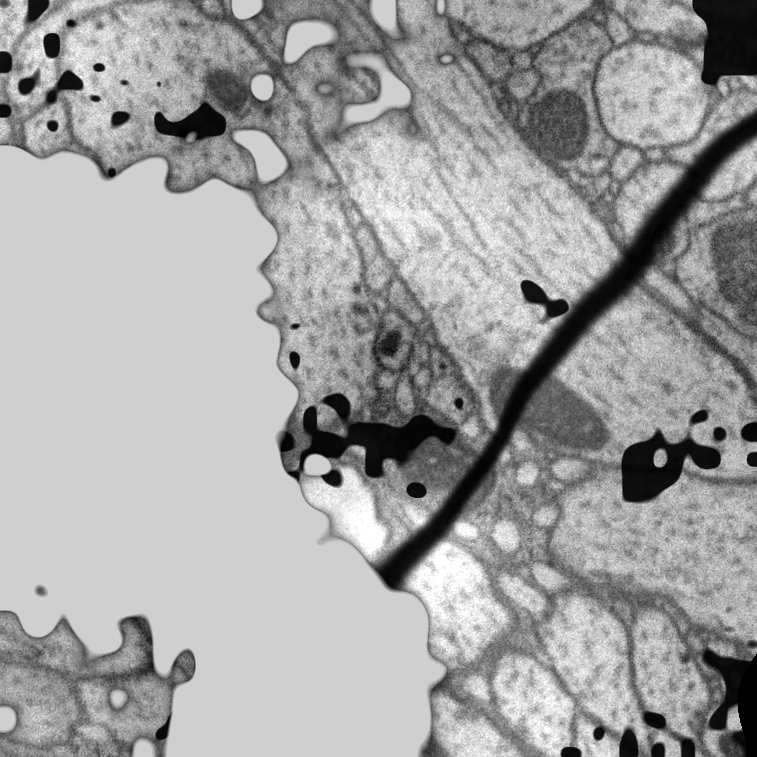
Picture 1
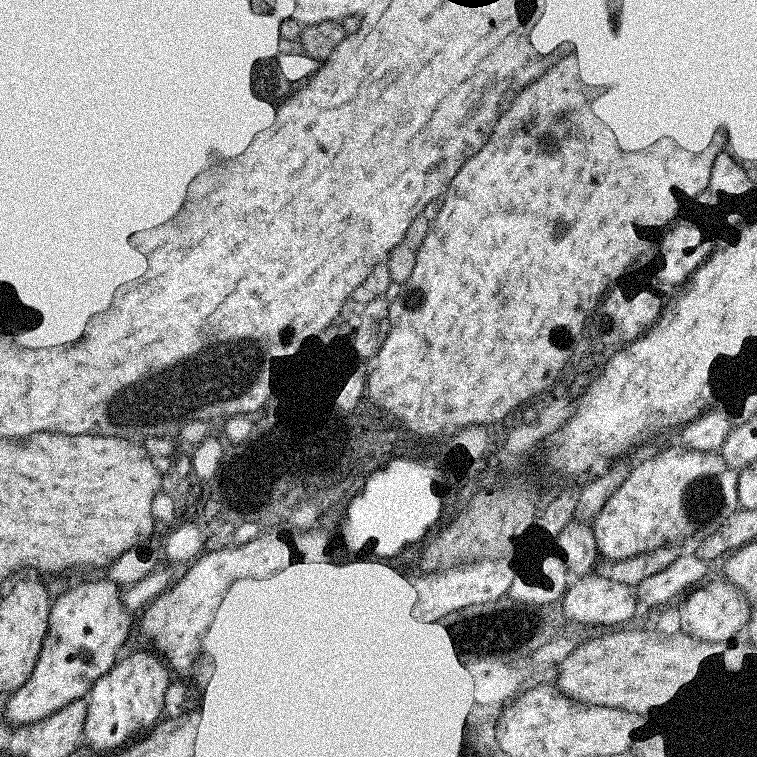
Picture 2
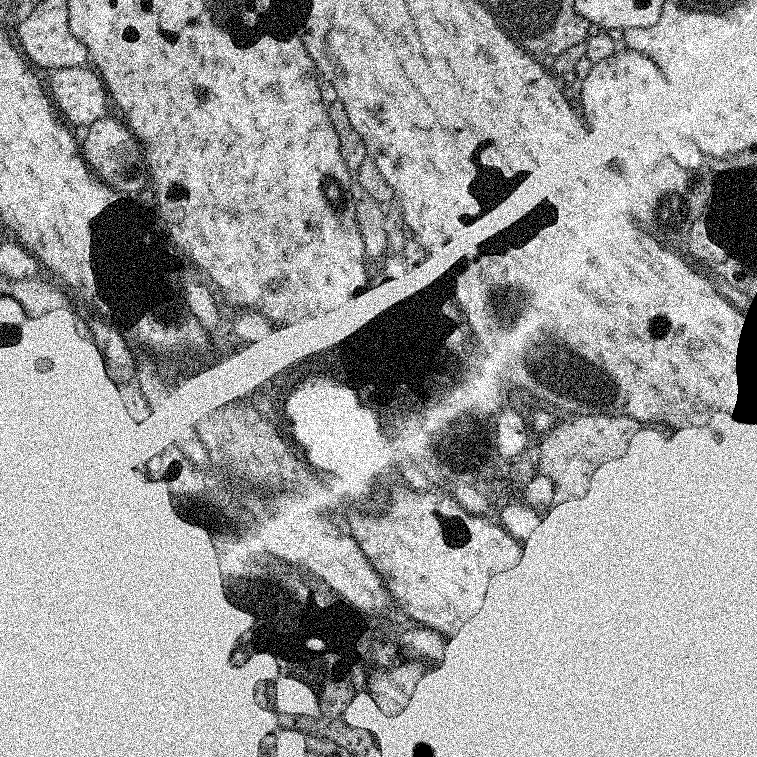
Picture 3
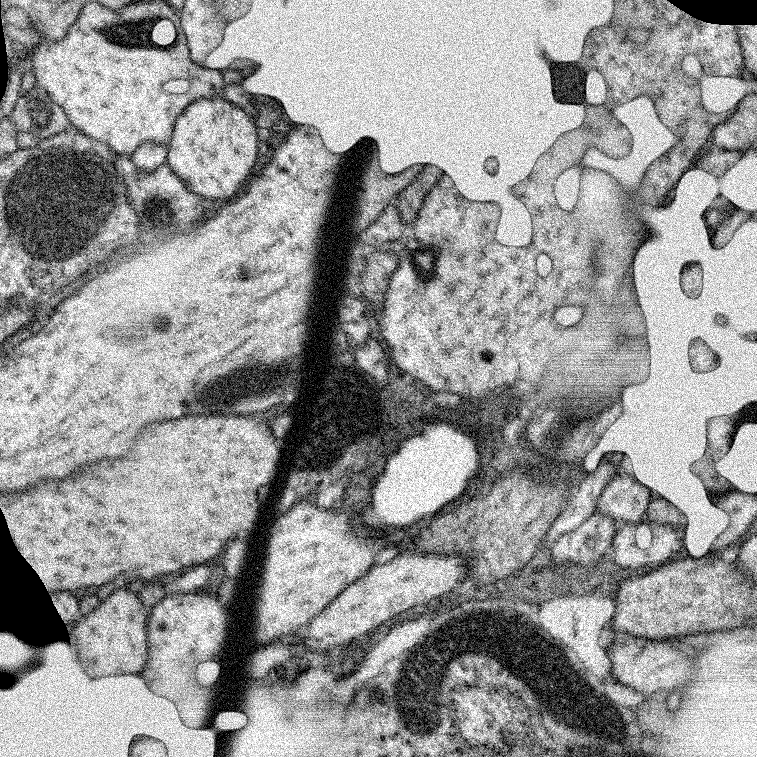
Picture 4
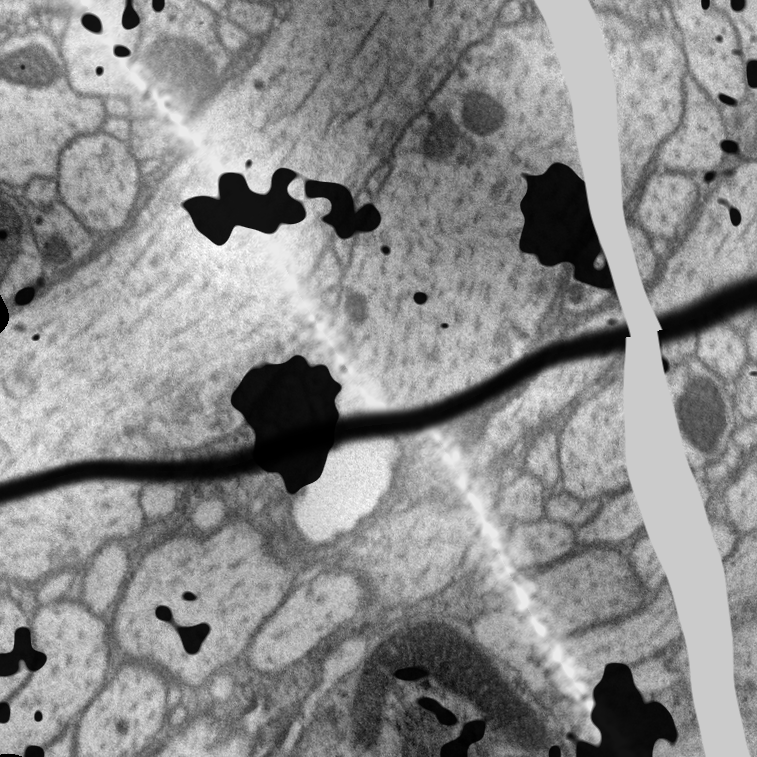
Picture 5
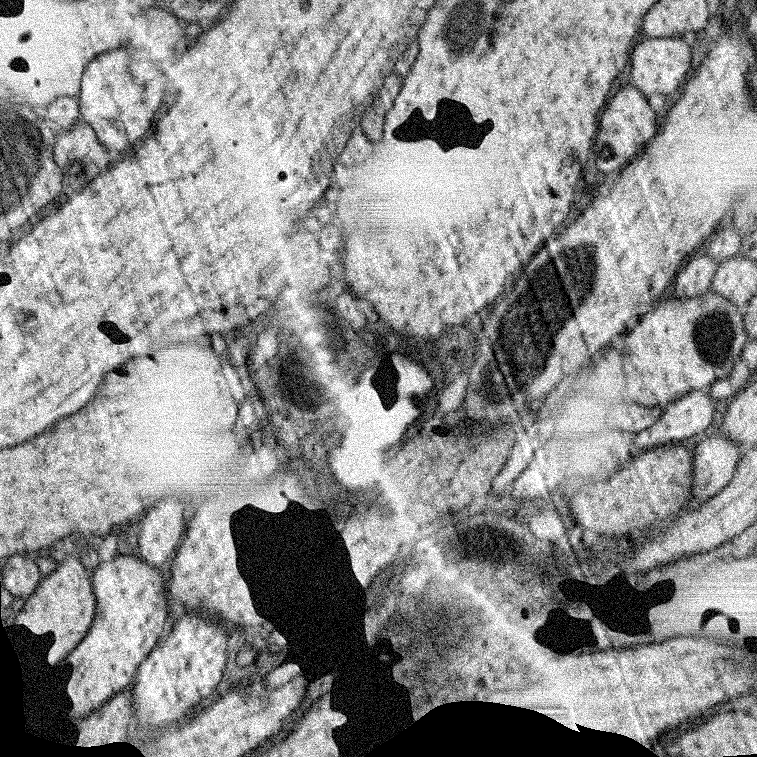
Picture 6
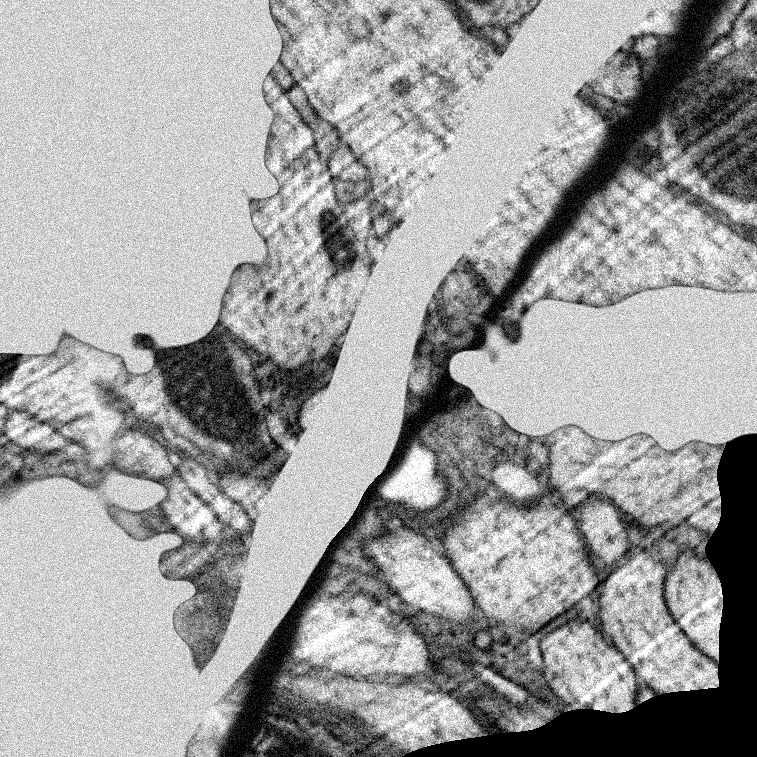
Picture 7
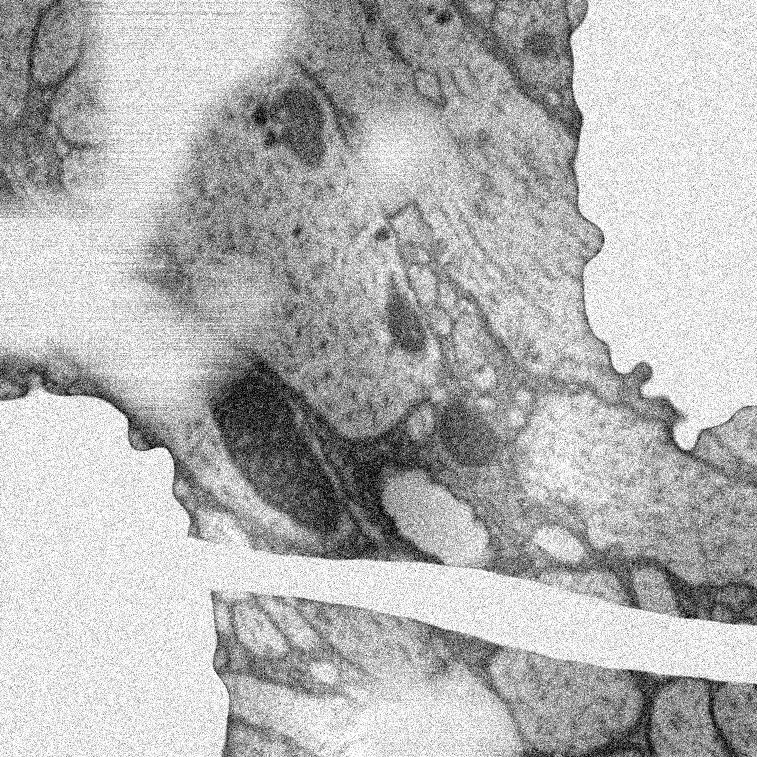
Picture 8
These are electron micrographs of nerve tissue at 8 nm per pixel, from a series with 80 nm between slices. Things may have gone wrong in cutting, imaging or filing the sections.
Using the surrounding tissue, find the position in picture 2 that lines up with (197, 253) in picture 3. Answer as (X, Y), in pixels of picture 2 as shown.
(528, 396)

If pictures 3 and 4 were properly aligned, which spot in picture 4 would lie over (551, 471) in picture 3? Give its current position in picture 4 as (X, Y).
(254, 474)

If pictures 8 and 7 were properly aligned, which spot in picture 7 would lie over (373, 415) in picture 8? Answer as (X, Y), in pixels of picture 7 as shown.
(310, 351)

